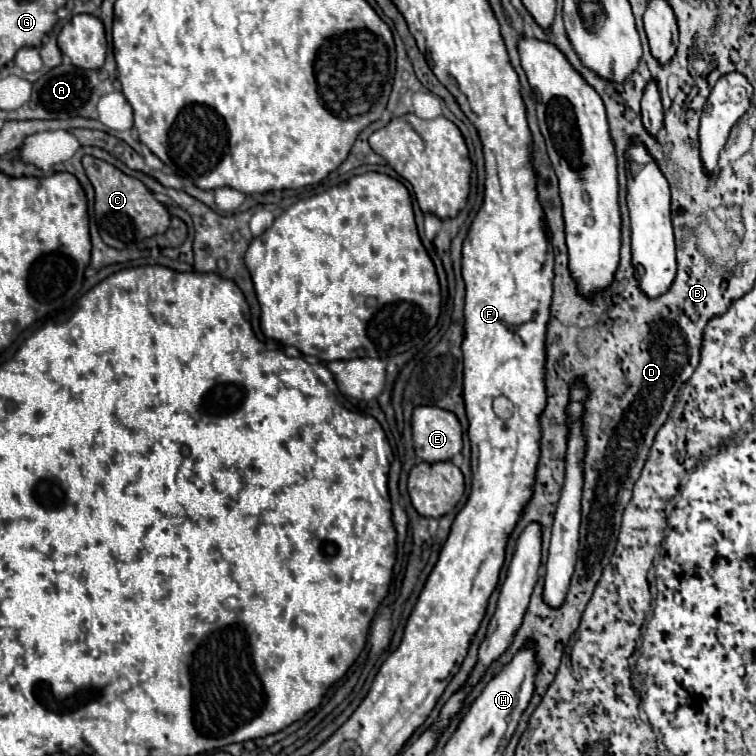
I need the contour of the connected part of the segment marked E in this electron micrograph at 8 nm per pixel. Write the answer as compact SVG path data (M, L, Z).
M417 406L413 410L413 446L425 462L451 460L463 448L461 424L449 410Z

